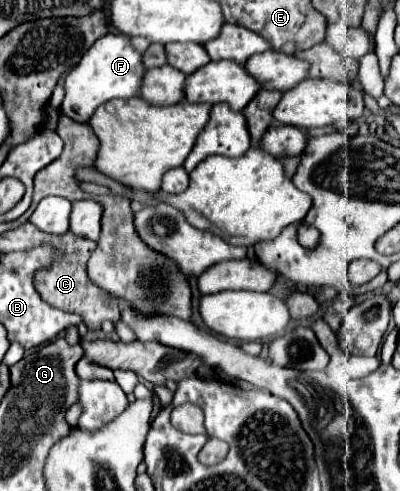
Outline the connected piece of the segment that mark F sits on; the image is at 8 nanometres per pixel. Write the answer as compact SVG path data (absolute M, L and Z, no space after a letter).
M106 34L84 54L80 64L64 78L64 102L62 114L76 122L88 122L100 104L114 98L128 100L140 92L146 68L142 64L142 54L132 46L130 38L124 34Z

